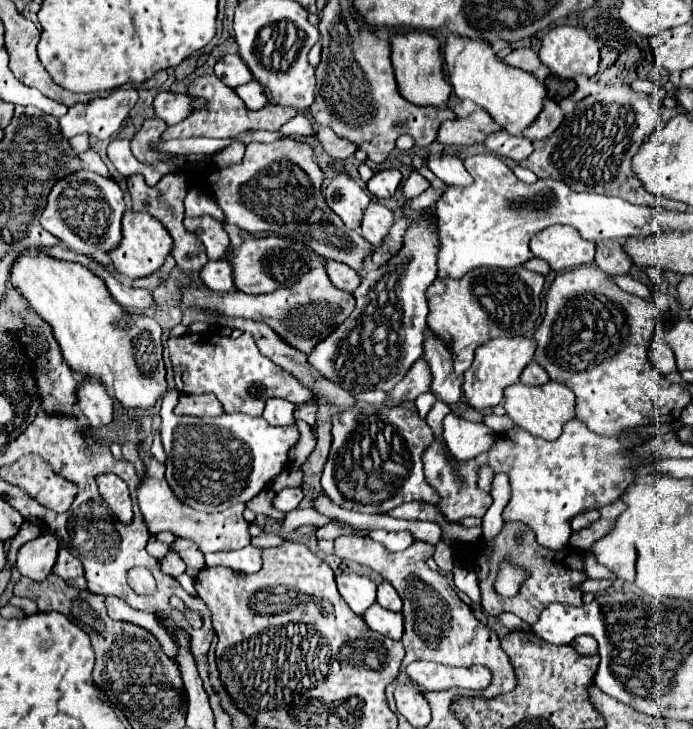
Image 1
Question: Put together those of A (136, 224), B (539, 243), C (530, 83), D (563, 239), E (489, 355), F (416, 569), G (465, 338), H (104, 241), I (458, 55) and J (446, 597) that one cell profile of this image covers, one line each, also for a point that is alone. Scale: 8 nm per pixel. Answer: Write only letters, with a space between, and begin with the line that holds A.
A
B D
C I
E
F J
G
H

